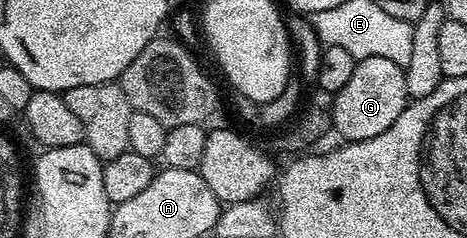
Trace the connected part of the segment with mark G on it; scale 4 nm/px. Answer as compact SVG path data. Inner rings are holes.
M369 56L356 61L353 76L334 96L331 125L334 133L347 142L369 140L373 136L381 136L401 116L407 107L408 96L405 88L403 67L393 64L393 60L385 60L385 56Z

